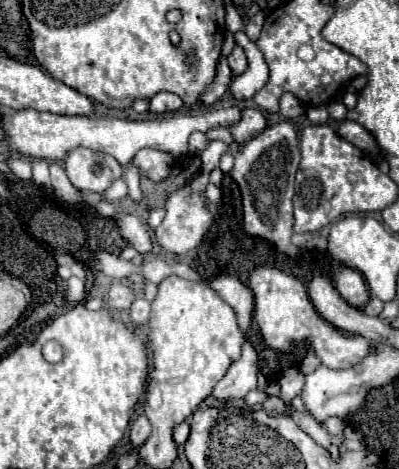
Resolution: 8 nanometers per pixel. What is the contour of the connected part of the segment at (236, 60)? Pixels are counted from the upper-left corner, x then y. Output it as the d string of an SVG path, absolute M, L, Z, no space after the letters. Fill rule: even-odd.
M235 46L235 50L229 54L227 60L229 60L229 66L231 66L235 76L243 74L247 70L247 58L245 58L245 54L243 54L243 50L239 46Z

